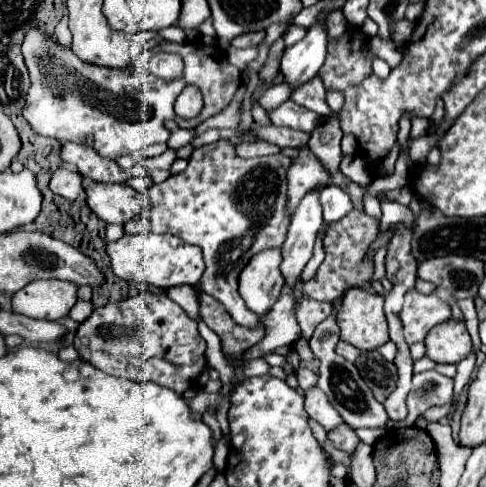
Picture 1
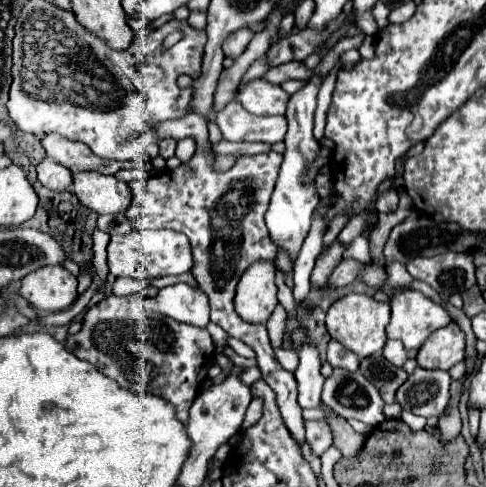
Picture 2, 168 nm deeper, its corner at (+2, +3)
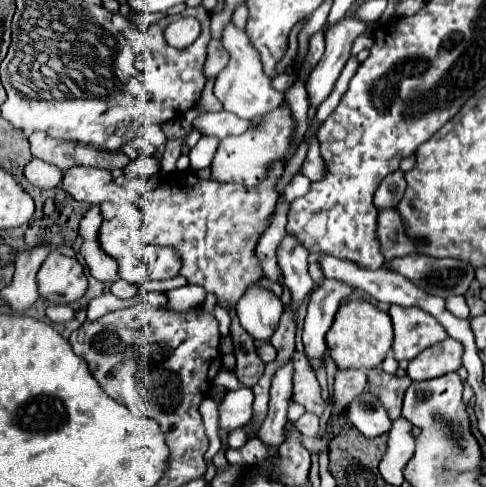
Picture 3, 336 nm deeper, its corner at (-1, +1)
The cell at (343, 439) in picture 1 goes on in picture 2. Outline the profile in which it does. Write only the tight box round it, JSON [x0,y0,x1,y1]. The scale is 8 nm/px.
[305,420,333,456]

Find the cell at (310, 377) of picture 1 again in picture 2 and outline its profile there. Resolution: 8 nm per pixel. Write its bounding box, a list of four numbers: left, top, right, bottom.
[275,348,297,372]

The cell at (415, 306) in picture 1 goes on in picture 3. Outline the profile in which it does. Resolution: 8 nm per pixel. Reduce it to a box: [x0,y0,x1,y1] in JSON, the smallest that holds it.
[388,304,448,360]

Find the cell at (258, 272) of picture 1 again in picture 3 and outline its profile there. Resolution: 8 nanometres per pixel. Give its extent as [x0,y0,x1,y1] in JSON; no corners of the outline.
[236,284,284,340]

